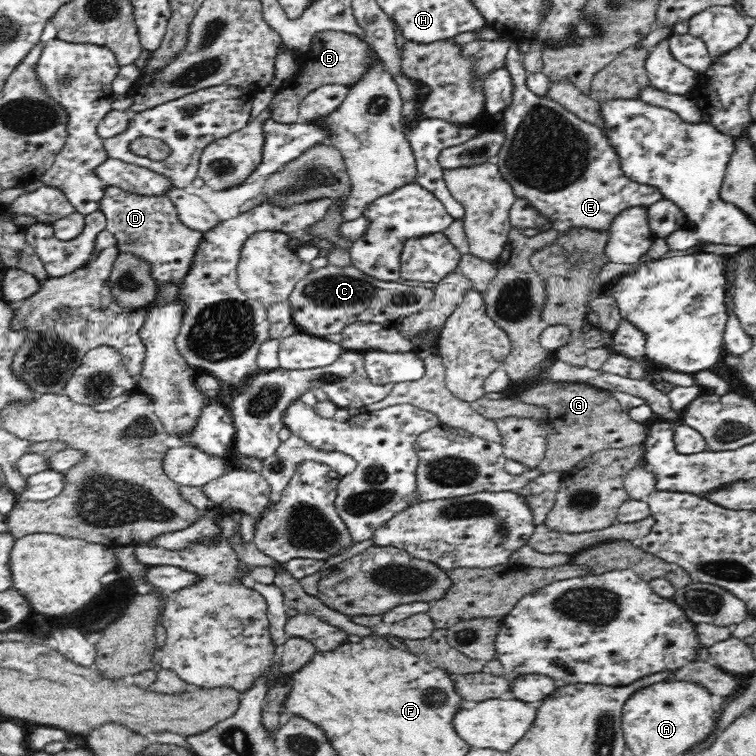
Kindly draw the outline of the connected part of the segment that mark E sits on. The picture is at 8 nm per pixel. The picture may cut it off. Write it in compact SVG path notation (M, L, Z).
M508 40L508 54L504 64L512 79L512 102L503 110L504 120L500 128L505 135L505 141L495 162L517 199L527 200L536 212L552 223L552 229L559 234L566 234L570 228L609 232L612 221L619 212L635 206L649 207L663 198L663 194L656 187L636 183L624 174L620 157L610 145L603 129L582 120L548 95L542 98L534 94L526 85L528 72L523 67L522 59L519 43Z

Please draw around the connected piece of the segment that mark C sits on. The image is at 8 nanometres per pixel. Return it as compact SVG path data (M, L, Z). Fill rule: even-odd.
M328 264L320 270L313 270L296 283L289 300L293 312L293 323L299 328L299 332L325 338L328 334L338 334L349 324L355 322L373 322L384 328L397 328L401 320L407 316L420 312L434 299L434 290L423 287L405 286L403 282L384 282L368 276L354 267L336 267Z

